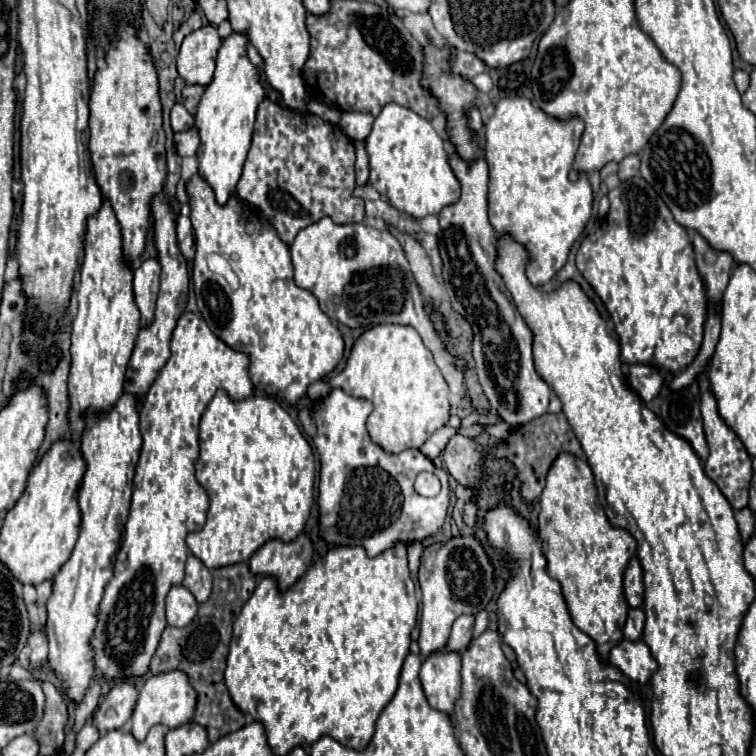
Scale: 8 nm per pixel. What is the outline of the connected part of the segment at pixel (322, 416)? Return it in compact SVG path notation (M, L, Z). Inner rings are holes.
M338 387L330 389L324 399L314 403L312 419L318 433L312 441L320 455L318 509L322 537L330 545L362 545L368 557L376 557L400 541L424 541L434 535L448 515L450 491L448 473L436 469L418 449L392 455L370 439L366 429L370 409L368 399L352 397ZM420 471L432 471L442 481L442 491L436 497L422 497L414 491L414 479Z

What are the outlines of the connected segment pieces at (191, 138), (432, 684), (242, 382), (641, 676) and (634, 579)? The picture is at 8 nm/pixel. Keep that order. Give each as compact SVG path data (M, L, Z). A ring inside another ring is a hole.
M196 127L184 131L184 133L176 133L174 135L174 143L176 143L176 149L182 157L188 157L188 155L194 155L198 145L200 145L200 135L196 133Z
M436 651L422 661L420 683L434 709L452 715L454 701L460 695L460 653Z
M182 313L178 325L172 333L172 357L158 373L150 391L144 395L140 405L140 433L144 449L136 465L134 487L132 487L132 507L124 531L122 547L116 555L114 579L108 583L104 599L100 603L98 625L94 631L92 647L96 661L96 675L104 675L106 681L112 679L132 679L148 671L150 659L160 643L160 635L166 627L164 617L164 597L172 585L180 585L185 577L185 563L188 559L186 535L190 531L200 531L208 513L208 493L196 481L196 457L198 457L198 421L210 399L218 389L230 393L232 399L244 399L254 393L254 383L248 375L250 359L246 353L230 349L220 337L216 337L206 321L198 313Z
M622 639L616 647L612 647L608 659L626 677L638 683L646 683L652 677L652 673L656 671L656 661L650 655L650 649L642 639L638 641Z
M632 557L626 573L624 573L624 593L630 607L640 607L644 601L644 583L642 583L642 569L640 559Z

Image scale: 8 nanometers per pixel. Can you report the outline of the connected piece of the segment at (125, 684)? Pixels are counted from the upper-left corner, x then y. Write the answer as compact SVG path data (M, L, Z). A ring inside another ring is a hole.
M116 681L106 699L98 705L96 709L96 727L100 733L112 731L112 729L122 729L136 705L138 699L138 689L130 681Z

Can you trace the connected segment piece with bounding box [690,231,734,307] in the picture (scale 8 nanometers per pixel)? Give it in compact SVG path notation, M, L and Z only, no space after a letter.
M692 231L692 245L694 245L694 253L696 253L696 265L698 271L706 283L706 295L708 295L708 303L710 305L720 305L722 303L722 293L730 281L730 273L732 273L732 265L734 259L730 253L726 251L716 251L712 249L704 237L700 237L700 233Z

